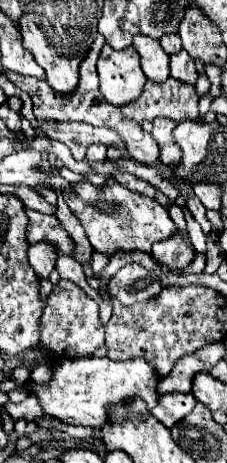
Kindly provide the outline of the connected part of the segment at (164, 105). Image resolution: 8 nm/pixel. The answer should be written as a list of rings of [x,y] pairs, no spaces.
[[[168,77],[164,83],[146,81],[142,95],[132,101],[132,105],[124,105],[122,113],[136,121],[154,121],[156,117],[168,117],[172,121],[198,119],[198,91],[194,85],[184,85],[174,77]]]

